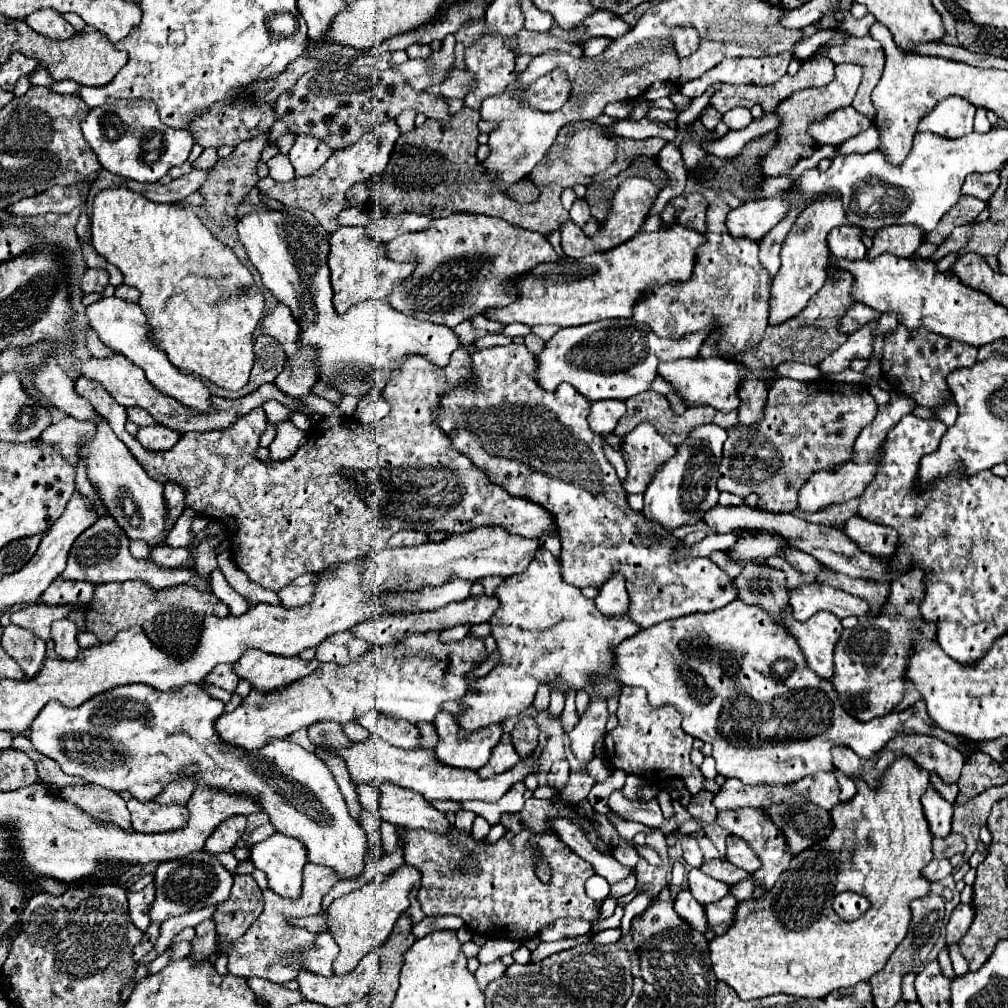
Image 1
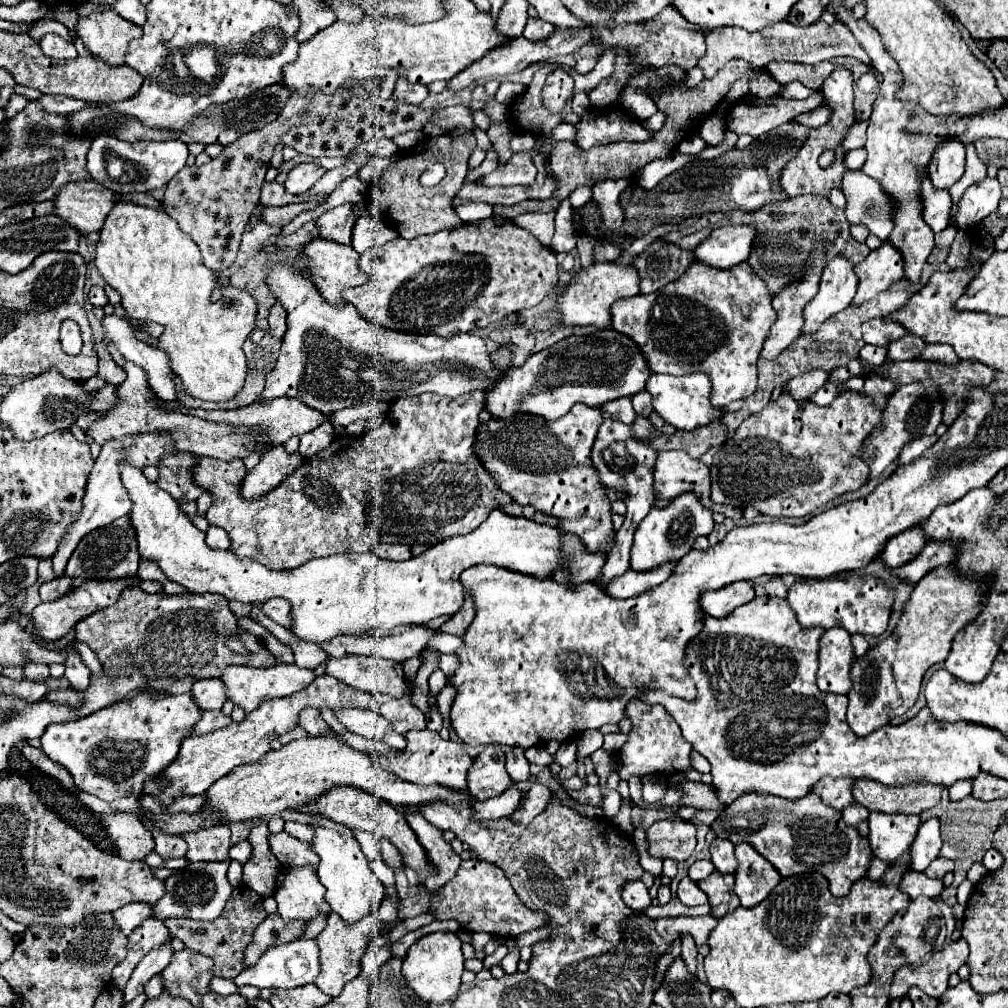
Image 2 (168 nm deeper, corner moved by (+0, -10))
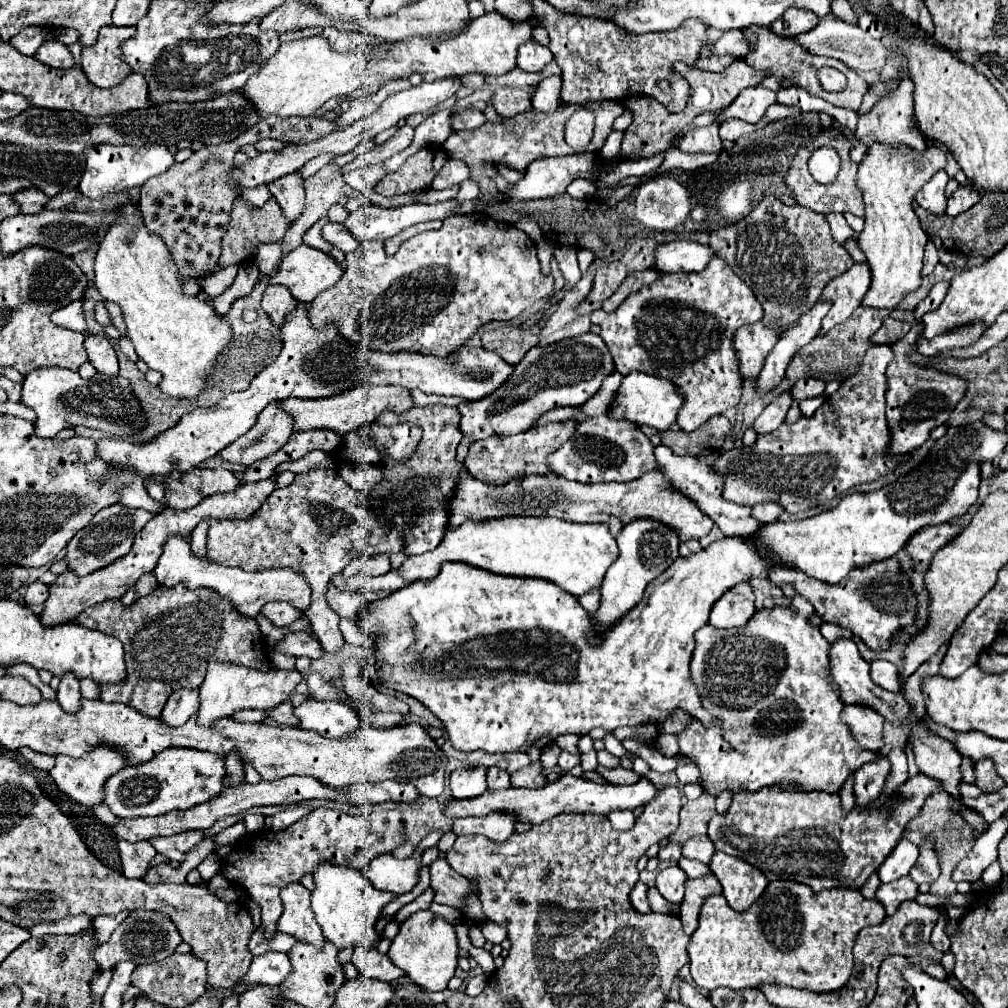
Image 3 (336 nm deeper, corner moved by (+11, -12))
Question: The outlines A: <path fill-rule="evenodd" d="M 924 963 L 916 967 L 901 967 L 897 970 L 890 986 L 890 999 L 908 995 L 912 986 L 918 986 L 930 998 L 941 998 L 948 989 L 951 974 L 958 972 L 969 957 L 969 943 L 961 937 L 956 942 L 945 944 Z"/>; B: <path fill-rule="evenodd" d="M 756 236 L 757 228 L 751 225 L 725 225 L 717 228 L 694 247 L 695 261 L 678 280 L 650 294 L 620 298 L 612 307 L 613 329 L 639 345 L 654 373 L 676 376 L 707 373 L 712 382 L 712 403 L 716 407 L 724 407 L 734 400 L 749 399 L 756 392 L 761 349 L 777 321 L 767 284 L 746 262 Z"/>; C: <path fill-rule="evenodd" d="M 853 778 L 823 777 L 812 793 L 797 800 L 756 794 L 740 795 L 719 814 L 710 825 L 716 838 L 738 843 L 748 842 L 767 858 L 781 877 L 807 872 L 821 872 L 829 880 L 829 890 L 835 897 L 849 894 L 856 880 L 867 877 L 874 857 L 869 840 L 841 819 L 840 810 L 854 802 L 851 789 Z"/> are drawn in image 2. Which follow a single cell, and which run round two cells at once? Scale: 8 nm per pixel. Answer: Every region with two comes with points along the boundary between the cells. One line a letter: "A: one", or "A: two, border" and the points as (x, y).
A: one
B: two, border (695, 261), (702, 261), (720, 268), (730, 267), (741, 261), (745, 262)
C: two, border (811, 793), (814, 793), (825, 804), (839, 811)

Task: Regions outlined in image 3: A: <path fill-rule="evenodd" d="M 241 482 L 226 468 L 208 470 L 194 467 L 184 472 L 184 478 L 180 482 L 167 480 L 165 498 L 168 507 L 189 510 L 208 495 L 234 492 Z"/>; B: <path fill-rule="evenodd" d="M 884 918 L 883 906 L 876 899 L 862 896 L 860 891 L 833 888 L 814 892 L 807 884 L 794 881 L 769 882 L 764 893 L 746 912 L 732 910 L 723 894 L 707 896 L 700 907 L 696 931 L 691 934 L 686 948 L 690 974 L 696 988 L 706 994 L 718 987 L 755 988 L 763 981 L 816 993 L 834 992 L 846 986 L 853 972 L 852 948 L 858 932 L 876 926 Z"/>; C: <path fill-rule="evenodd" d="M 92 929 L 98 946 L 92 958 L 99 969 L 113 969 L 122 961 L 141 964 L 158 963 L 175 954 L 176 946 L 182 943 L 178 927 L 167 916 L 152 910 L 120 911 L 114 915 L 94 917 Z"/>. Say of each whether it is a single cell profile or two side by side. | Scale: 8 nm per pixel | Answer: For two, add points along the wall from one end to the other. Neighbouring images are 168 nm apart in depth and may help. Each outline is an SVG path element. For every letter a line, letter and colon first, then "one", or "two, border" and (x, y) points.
A: one
B: one
C: two, border (129, 912), (113, 930), (108, 939), (98, 945)

